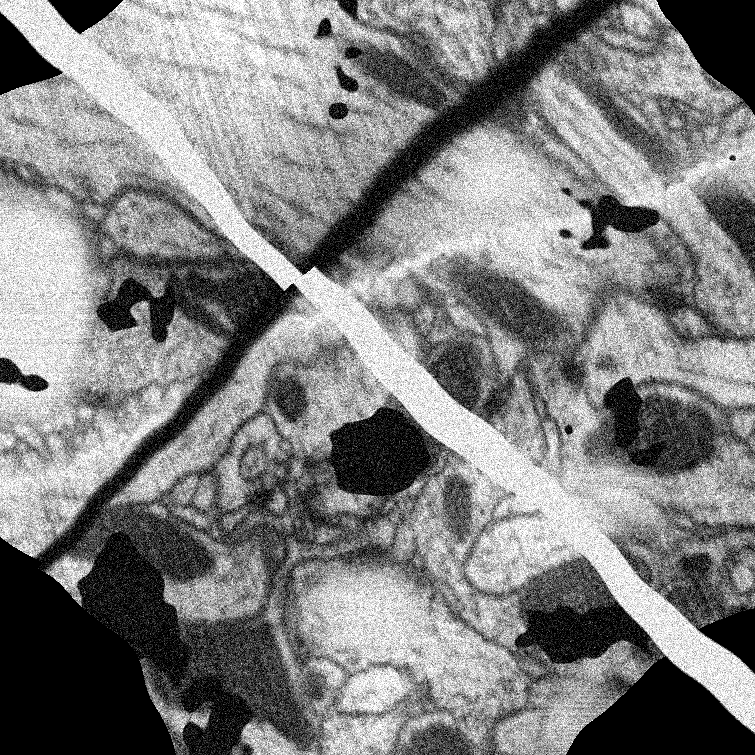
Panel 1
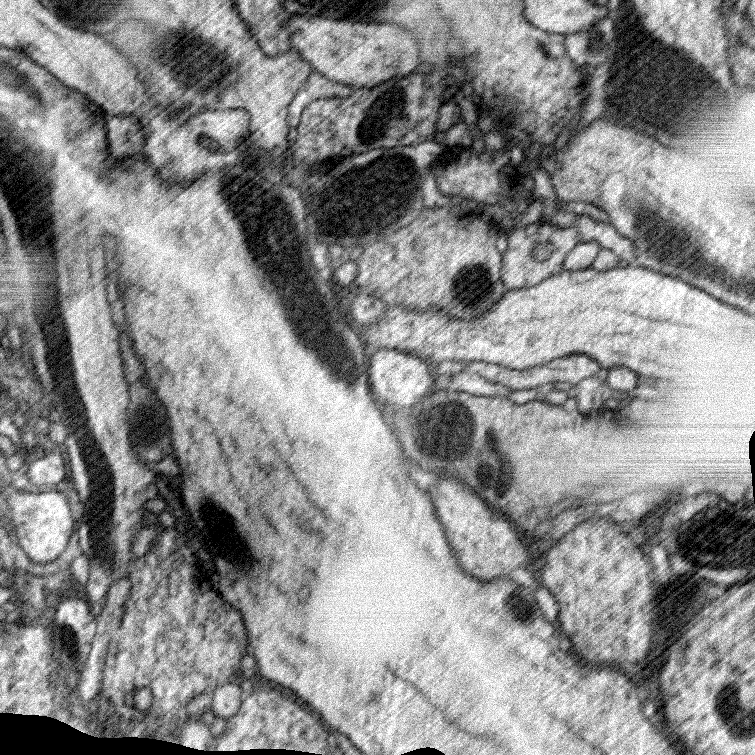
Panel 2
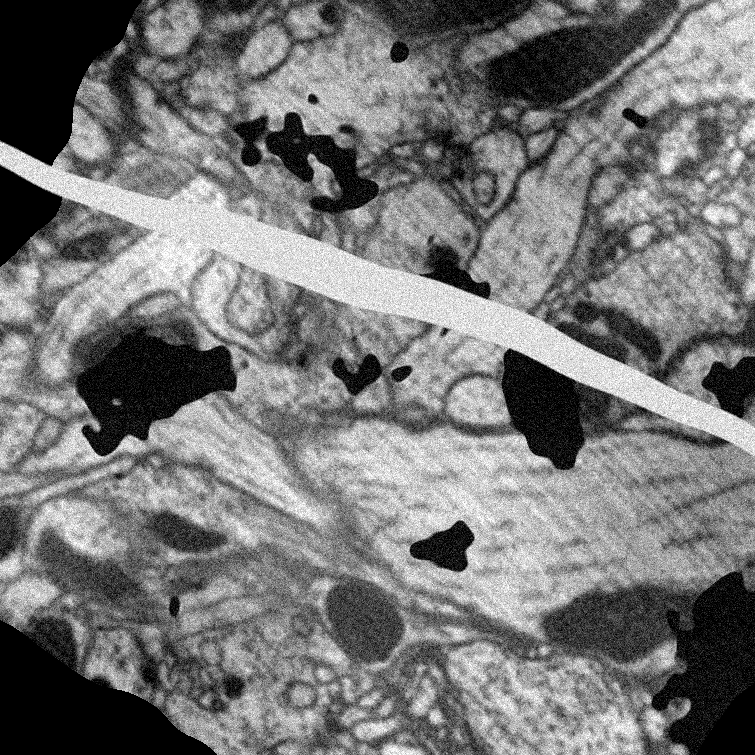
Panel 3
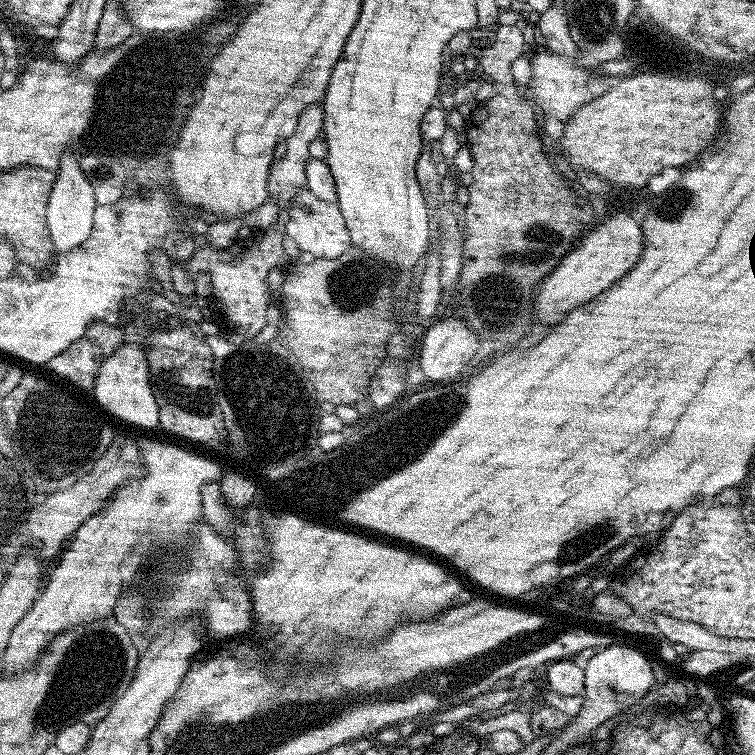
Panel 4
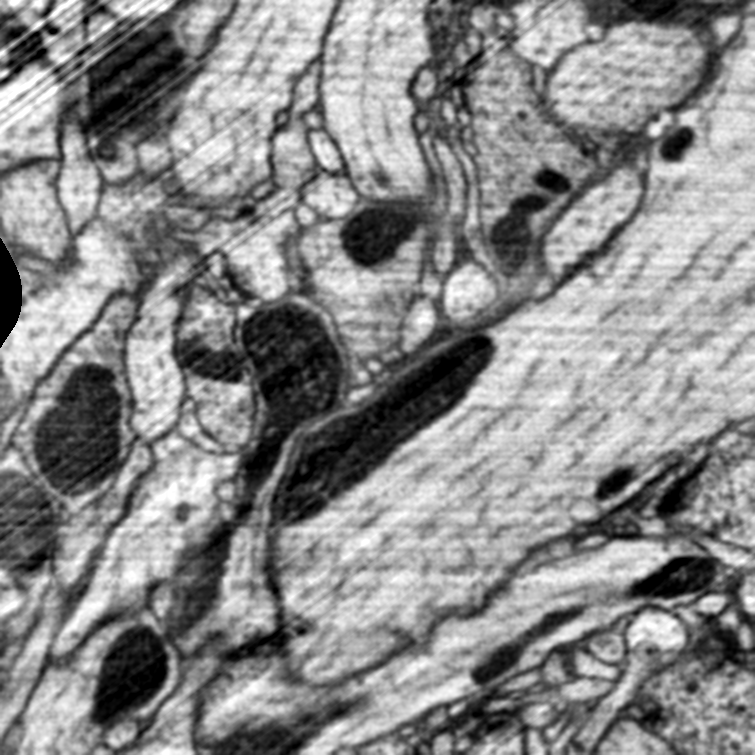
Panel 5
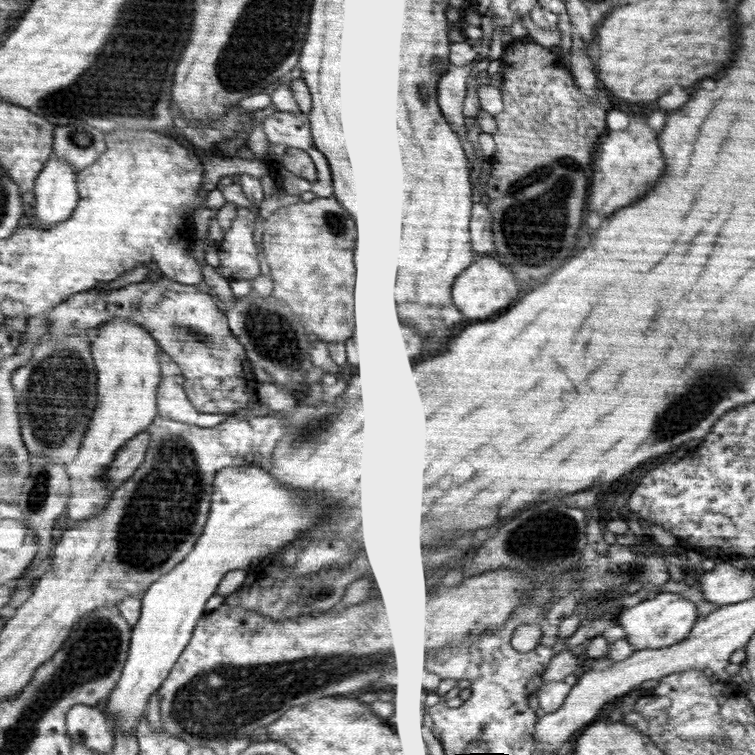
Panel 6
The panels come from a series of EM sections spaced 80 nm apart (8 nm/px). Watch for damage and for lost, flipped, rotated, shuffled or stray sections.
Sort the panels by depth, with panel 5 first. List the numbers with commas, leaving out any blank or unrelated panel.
5, 4, 2, 1, 6, 3

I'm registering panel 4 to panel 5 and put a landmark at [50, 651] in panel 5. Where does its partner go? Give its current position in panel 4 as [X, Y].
[9, 643]

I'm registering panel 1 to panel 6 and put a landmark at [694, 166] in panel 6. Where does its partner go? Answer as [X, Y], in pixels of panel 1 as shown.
[108, 158]

